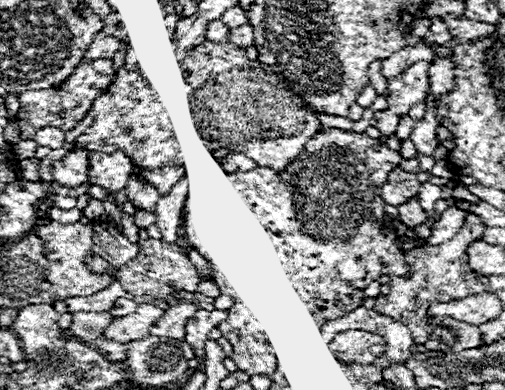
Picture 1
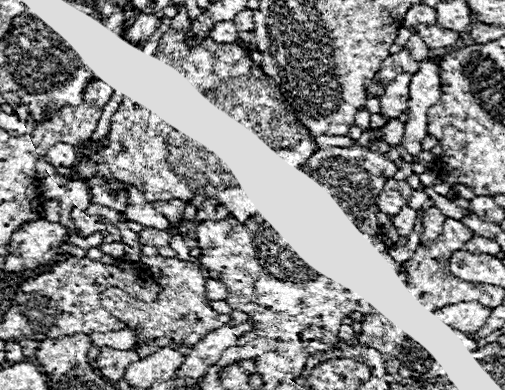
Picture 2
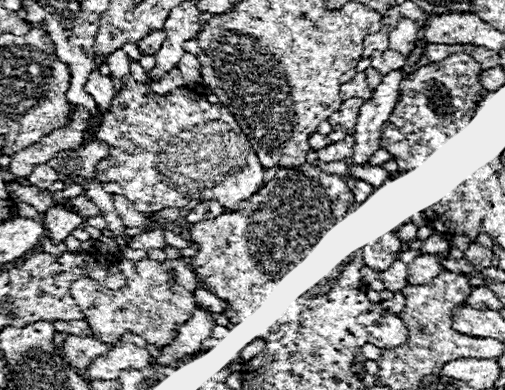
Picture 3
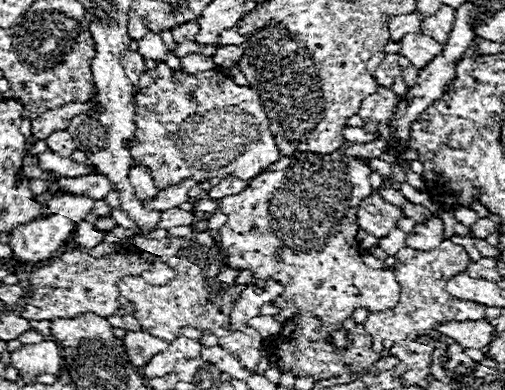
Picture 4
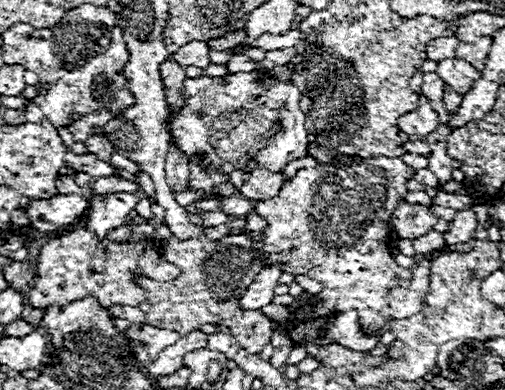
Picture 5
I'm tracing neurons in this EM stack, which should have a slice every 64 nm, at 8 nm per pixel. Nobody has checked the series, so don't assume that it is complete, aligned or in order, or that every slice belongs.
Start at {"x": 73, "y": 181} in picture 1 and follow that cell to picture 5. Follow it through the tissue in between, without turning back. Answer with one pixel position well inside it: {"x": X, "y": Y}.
{"x": 105, "y": 214}

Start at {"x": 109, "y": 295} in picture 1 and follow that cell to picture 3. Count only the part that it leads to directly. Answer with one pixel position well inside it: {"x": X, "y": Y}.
{"x": 80, "y": 328}

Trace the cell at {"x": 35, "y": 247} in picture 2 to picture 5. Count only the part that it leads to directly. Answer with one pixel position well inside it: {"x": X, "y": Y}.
{"x": 48, "y": 216}

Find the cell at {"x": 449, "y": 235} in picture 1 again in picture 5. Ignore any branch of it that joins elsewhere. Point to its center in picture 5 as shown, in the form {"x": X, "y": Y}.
{"x": 461, "y": 228}

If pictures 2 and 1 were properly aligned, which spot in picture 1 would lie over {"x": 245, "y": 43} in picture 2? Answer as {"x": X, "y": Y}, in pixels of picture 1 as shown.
{"x": 240, "y": 38}

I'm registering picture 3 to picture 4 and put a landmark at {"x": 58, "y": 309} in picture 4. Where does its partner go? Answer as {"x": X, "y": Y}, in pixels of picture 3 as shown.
{"x": 10, "y": 314}

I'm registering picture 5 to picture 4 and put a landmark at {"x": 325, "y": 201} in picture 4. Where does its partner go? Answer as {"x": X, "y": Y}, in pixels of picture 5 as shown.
{"x": 361, "y": 203}

